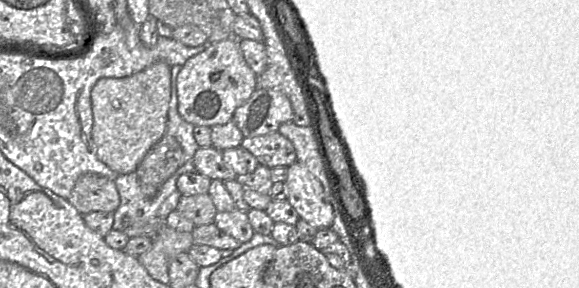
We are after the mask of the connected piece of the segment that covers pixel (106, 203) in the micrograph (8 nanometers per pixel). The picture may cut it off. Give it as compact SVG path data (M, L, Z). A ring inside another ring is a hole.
M85 173L77 178L67 201L82 216L91 212L114 212L120 203L114 181L103 175Z

